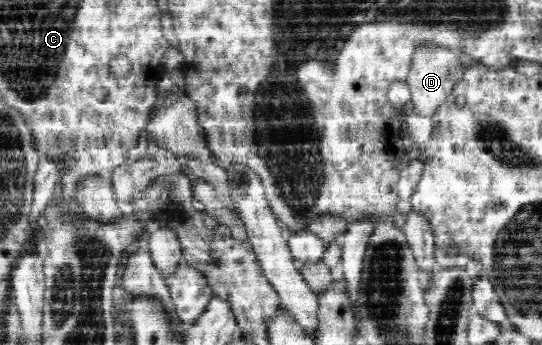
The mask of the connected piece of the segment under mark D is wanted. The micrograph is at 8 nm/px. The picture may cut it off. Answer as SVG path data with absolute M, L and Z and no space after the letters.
M419 45L419 48L412 53L411 67L406 80L411 90L414 111L431 118L438 107L452 94L452 88L456 86L456 82L460 82L464 70L455 50L446 49L442 45Z

